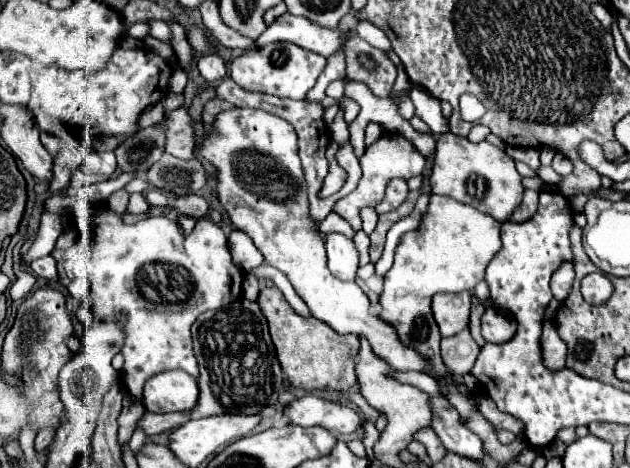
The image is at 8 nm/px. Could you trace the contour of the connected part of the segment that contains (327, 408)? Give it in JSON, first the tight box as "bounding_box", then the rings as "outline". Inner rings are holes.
{"bounding_box":[285,394,363,434],"outline":[[[313,394],[289,404],[285,408],[285,416],[289,424],[303,428],[323,426],[333,434],[353,434],[363,426],[363,418],[353,406],[341,404],[337,400],[317,398]]]}

